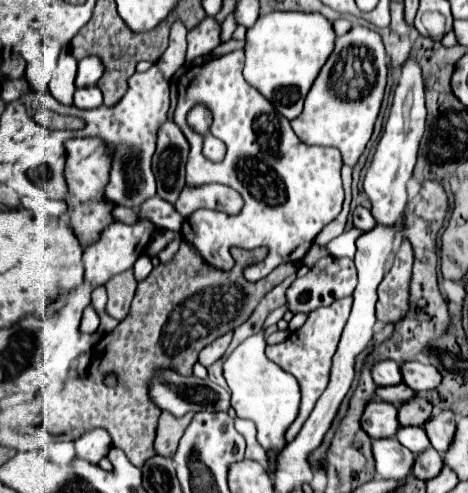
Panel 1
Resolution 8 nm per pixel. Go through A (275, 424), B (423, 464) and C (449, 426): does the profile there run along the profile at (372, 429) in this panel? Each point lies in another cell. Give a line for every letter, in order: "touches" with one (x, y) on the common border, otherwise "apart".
A: apart
B: apart
C: apart

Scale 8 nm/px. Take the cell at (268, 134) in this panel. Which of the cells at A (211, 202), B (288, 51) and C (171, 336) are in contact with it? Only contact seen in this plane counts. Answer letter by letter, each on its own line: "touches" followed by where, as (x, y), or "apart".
A: touches (216, 209)
B: touches (259, 91)
C: touches (204, 259)

